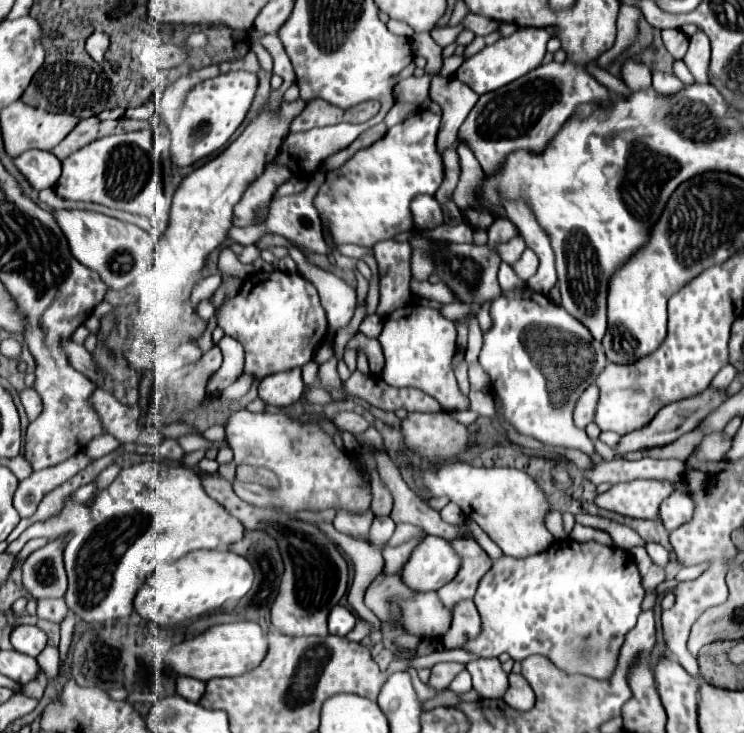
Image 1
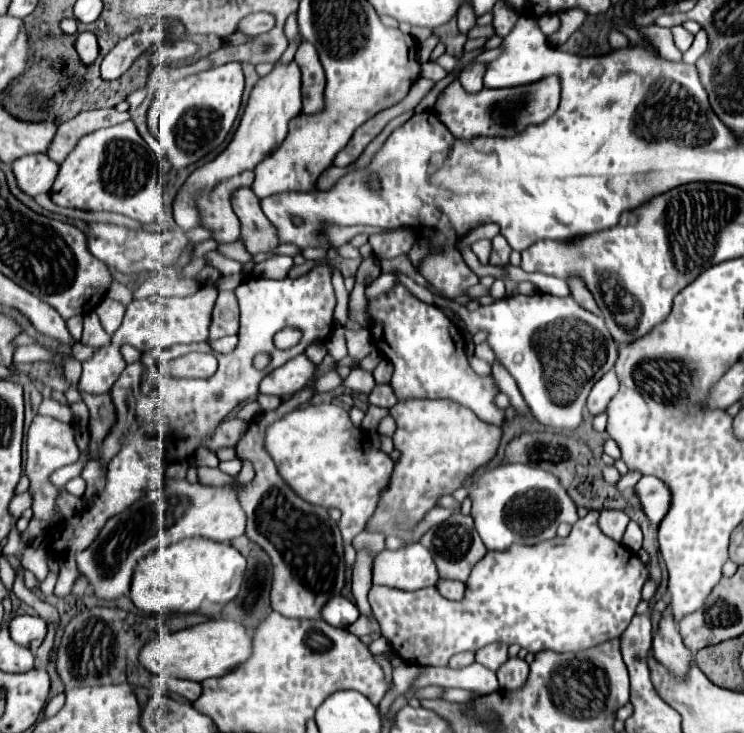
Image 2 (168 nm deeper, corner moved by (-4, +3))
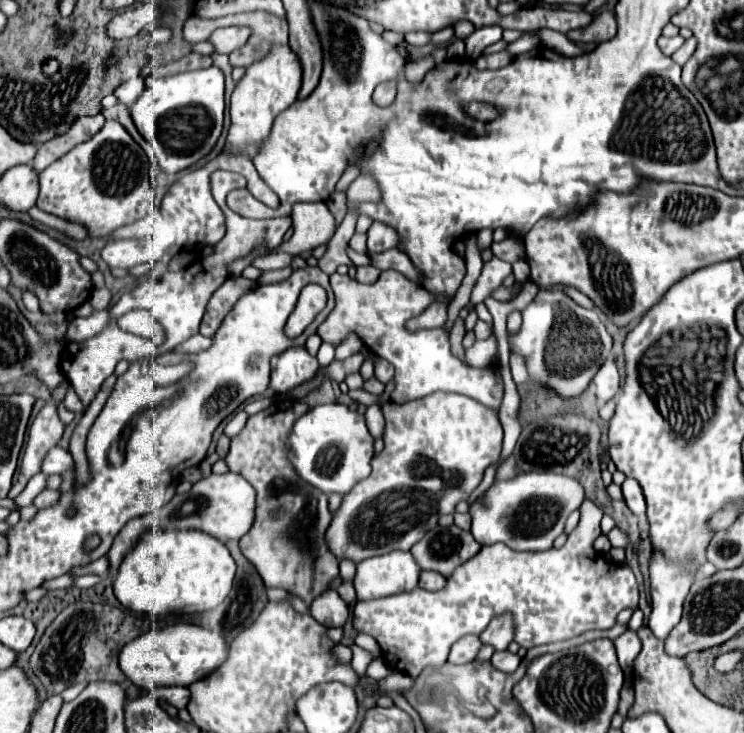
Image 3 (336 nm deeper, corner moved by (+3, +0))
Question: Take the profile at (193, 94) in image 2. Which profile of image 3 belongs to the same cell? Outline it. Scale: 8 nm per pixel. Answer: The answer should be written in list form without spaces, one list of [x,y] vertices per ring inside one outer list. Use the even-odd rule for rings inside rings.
[[[210,66],[194,72],[176,72],[160,80],[150,78],[146,90],[130,108],[130,114],[138,132],[148,142],[158,142],[172,154],[172,162],[160,162],[162,172],[176,174],[204,158],[220,138],[224,120],[224,74],[220,68]]]

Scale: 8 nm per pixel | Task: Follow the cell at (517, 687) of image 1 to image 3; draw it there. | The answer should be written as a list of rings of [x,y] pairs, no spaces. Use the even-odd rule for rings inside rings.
[[[504,650],[502,654],[494,654],[490,662],[492,662],[492,666],[494,666],[496,670],[500,670],[500,672],[504,672],[504,674],[512,674],[512,672],[518,668],[518,664],[520,664],[520,656]]]

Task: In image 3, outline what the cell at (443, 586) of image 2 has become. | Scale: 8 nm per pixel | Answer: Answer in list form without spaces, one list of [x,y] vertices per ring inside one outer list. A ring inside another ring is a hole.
[[[422,572],[420,588],[436,592],[436,590],[442,590],[444,586],[446,586],[446,578],[442,574],[438,574],[438,572]]]

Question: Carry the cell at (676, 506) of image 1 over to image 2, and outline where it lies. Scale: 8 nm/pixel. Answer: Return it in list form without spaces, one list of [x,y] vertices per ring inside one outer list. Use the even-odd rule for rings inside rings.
[[[645,475],[637,481],[635,491],[641,501],[643,513],[647,515],[651,525],[657,527],[665,517],[665,513],[669,511],[669,489],[657,477]]]

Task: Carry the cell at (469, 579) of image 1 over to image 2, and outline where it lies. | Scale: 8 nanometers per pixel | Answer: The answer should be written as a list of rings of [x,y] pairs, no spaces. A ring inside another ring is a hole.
[[[455,513],[447,521],[443,521],[441,525],[435,525],[429,531],[425,531],[421,535],[419,543],[425,545],[425,547],[429,547],[429,551],[433,553],[437,571],[439,571],[439,575],[443,579],[459,579],[459,581],[465,581],[469,577],[471,569],[475,567],[475,563],[481,561],[485,557],[485,553],[487,553],[485,543],[481,541],[479,533],[475,531],[475,525],[473,525],[471,515],[461,515],[461,513]]]

